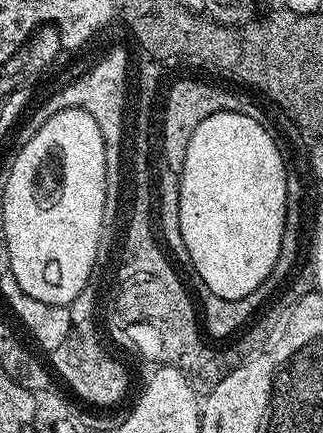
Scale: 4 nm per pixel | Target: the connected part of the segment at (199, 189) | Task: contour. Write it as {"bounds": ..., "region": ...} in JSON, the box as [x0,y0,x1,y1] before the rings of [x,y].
{"bounds":[176,112,288,300],"region":[[[219,112],[211,114],[209,118],[203,118],[203,122],[199,122],[199,126],[195,126],[195,134],[191,134],[191,139],[193,148],[187,149],[187,160],[183,162],[183,172],[180,174],[183,178],[183,203],[176,208],[179,218],[185,224],[187,250],[193,252],[193,260],[199,276],[203,282],[207,282],[207,286],[216,296],[228,300],[238,300],[251,294],[251,290],[255,290],[255,286],[259,286],[266,280],[279,258],[280,240],[283,238],[285,224],[285,208],[288,202],[288,176],[285,173],[287,160],[285,156],[281,157],[282,149],[271,133],[268,133],[255,118],[238,112]]]}

